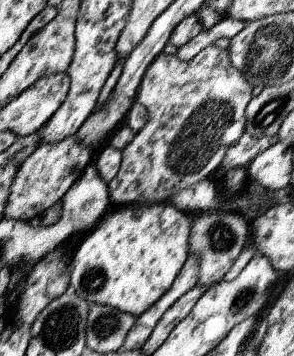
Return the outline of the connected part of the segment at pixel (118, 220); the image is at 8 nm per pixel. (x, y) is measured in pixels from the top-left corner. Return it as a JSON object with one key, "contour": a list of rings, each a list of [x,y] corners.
{"contour":[[[169,204],[114,206],[75,248],[71,287],[89,304],[111,306],[139,317],[171,289],[187,261],[192,221],[191,214]]]}

